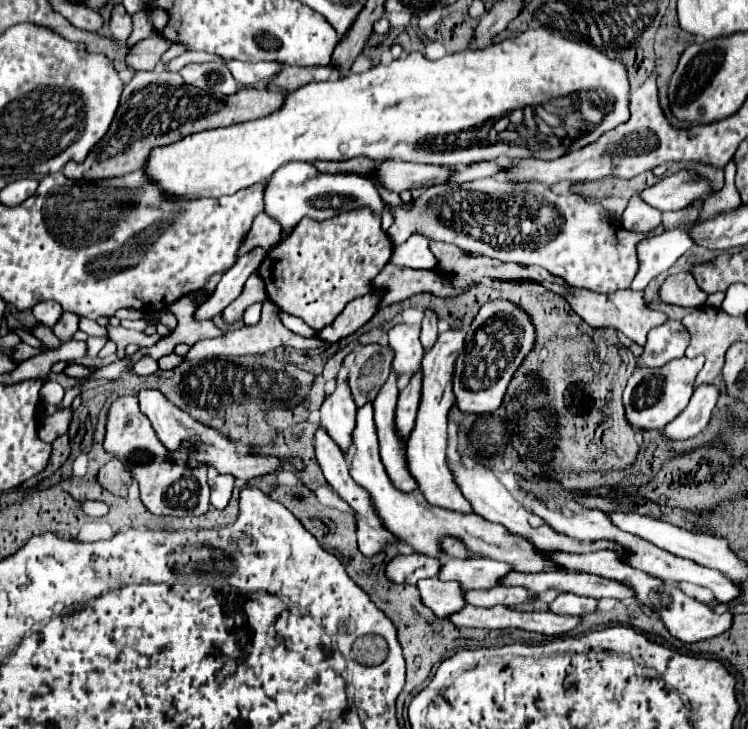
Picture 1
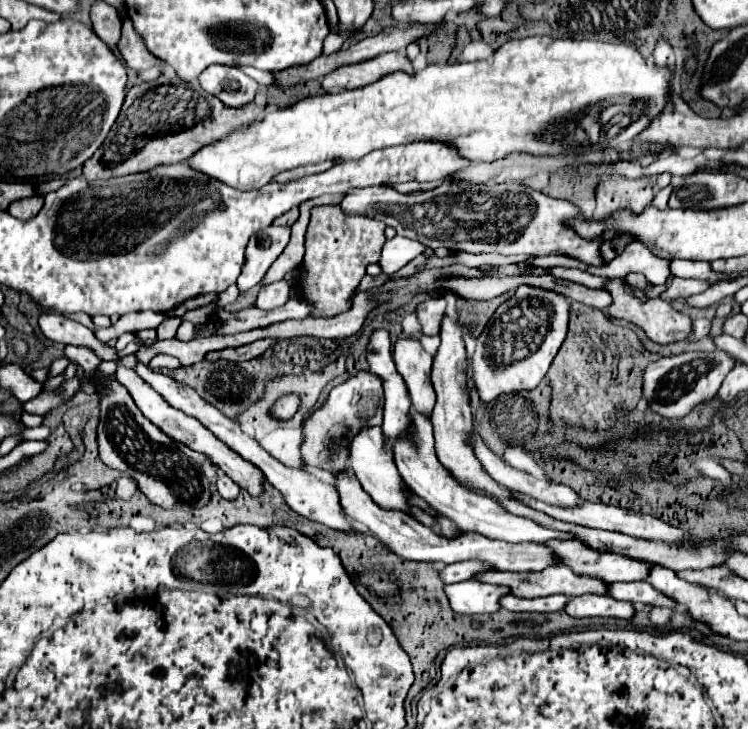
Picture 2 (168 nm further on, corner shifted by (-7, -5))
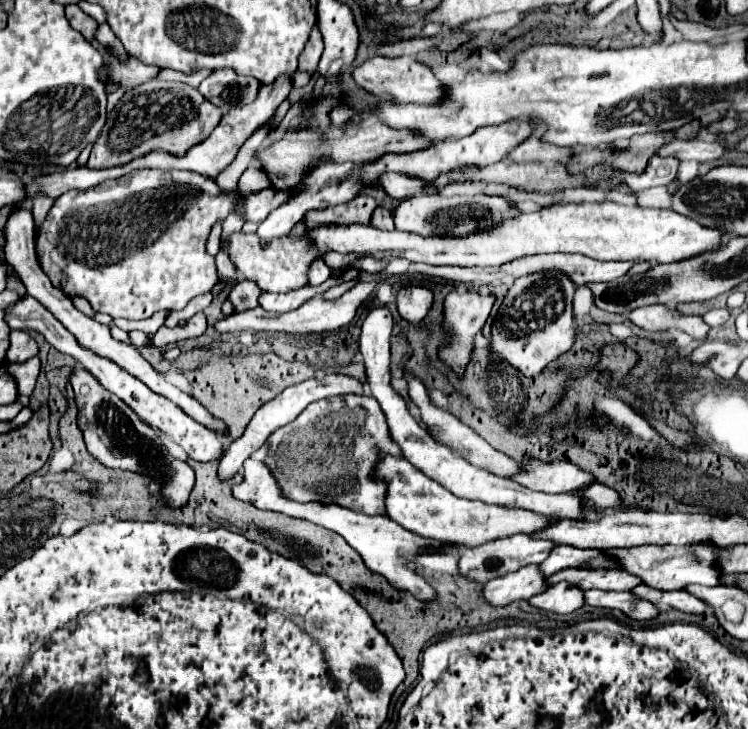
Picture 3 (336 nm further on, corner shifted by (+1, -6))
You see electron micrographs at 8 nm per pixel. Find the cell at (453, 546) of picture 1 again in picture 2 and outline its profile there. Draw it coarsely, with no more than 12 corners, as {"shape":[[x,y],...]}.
{"shape":[[349,471],[335,475],[343,511],[401,559],[481,561],[499,571],[555,565],[537,543],[443,537],[379,507]]}

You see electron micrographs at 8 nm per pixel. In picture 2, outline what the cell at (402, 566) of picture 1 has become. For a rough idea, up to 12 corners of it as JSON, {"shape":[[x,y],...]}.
{"shape":[[479,561],[445,565],[439,571],[443,583],[459,583],[473,573],[491,567]]}

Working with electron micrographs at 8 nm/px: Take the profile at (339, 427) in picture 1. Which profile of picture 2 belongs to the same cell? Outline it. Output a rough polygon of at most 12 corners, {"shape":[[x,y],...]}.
{"shape":[[381,427],[349,435],[349,465],[365,493],[401,509],[445,537],[447,517],[409,509],[391,443]]}

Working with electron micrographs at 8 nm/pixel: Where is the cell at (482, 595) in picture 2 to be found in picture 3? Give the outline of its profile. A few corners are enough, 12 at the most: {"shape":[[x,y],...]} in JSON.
{"shape":[[539,566],[485,584],[493,606],[529,600],[549,588]]}

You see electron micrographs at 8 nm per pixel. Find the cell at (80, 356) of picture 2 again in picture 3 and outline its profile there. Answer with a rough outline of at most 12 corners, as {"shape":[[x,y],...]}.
{"shape":[[85,368],[71,384],[87,450],[105,466],[169,480],[187,502],[195,474]]}

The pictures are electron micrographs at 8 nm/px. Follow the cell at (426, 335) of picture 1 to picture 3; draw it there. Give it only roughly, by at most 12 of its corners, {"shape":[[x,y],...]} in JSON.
{"shape":[[403,284],[397,294],[399,314],[421,322],[433,304],[433,292]]}

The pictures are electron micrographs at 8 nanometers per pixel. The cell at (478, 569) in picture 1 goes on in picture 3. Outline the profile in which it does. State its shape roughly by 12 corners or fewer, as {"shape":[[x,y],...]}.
{"shape":[[565,568],[549,582],[583,590],[633,590],[641,578],[625,570]]}

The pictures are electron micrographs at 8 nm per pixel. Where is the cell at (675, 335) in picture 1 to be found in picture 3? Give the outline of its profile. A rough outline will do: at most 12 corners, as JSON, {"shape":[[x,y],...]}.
{"shape":[[729,308],[709,310],[703,320],[709,326],[723,326],[729,320]]}

